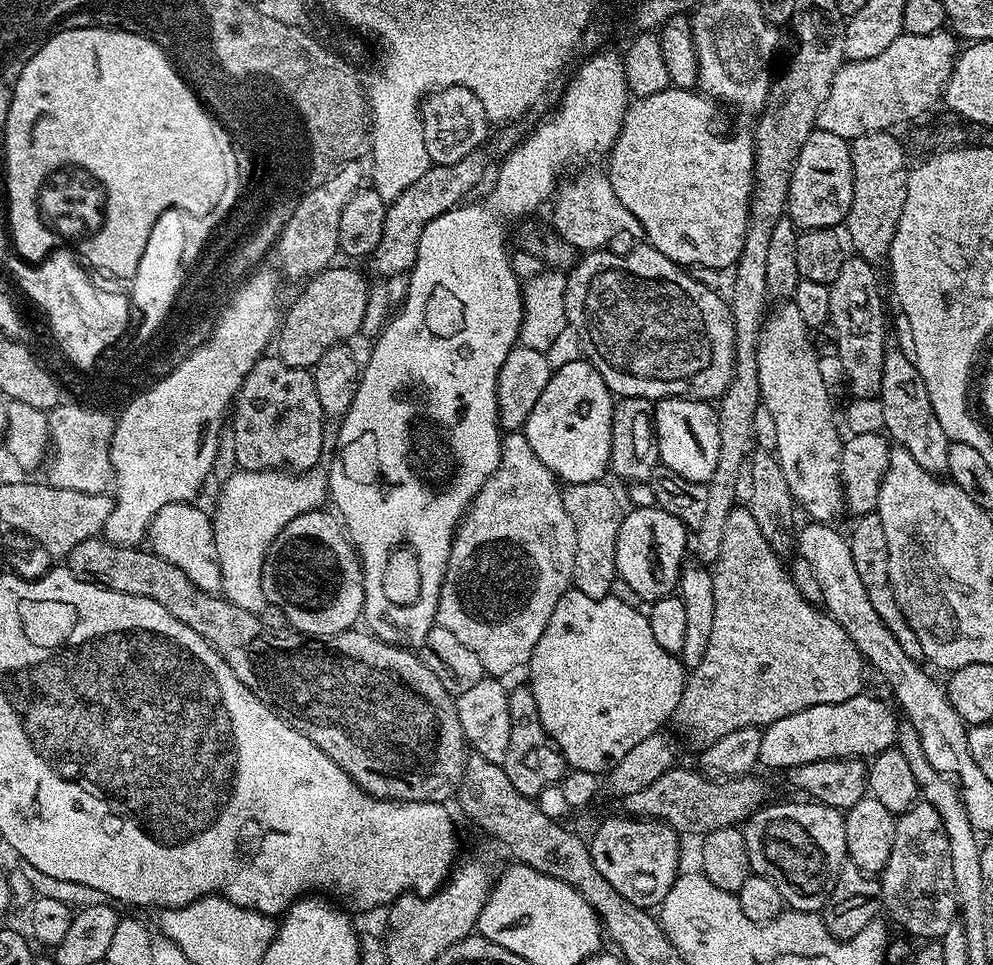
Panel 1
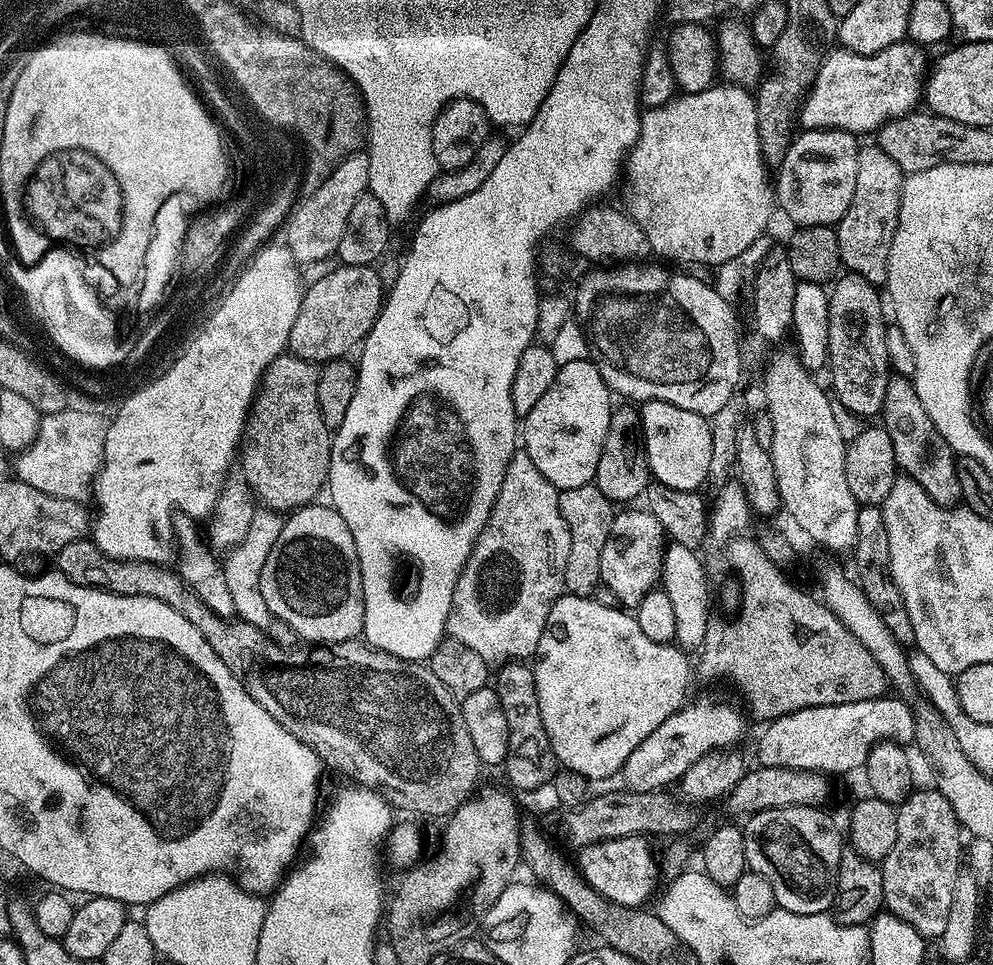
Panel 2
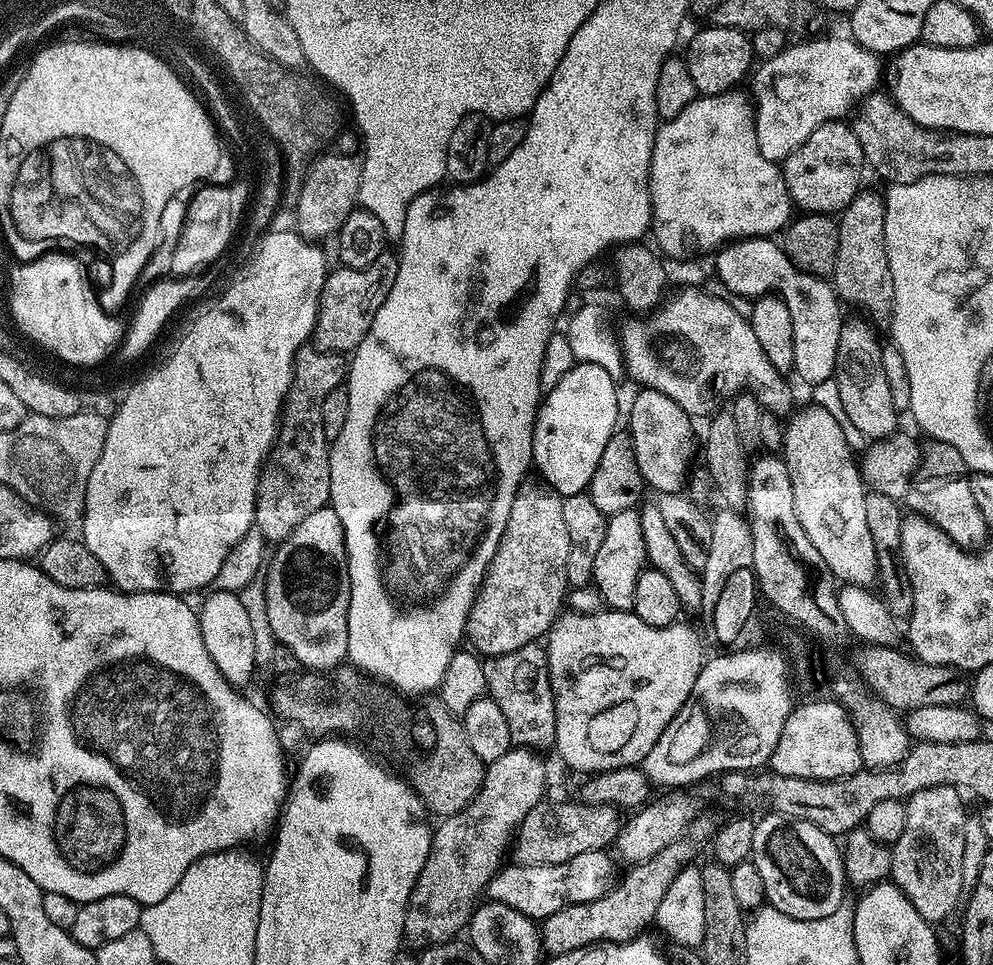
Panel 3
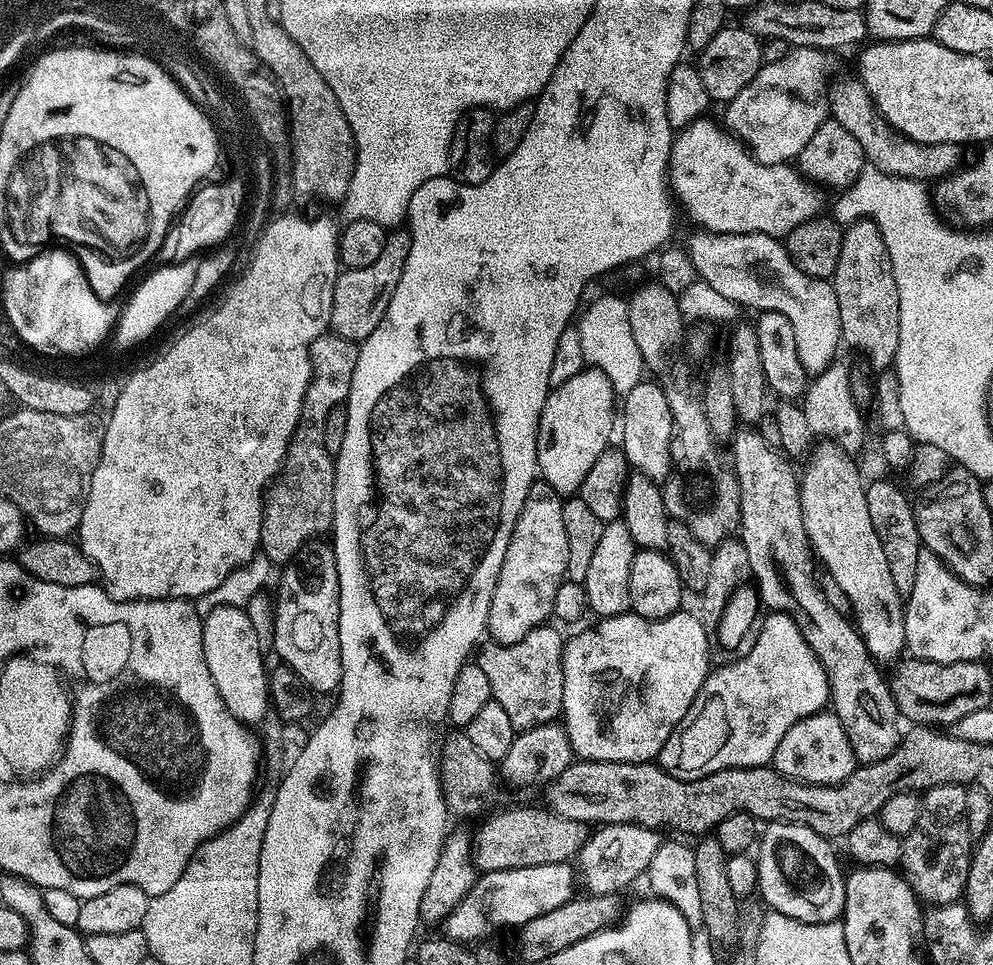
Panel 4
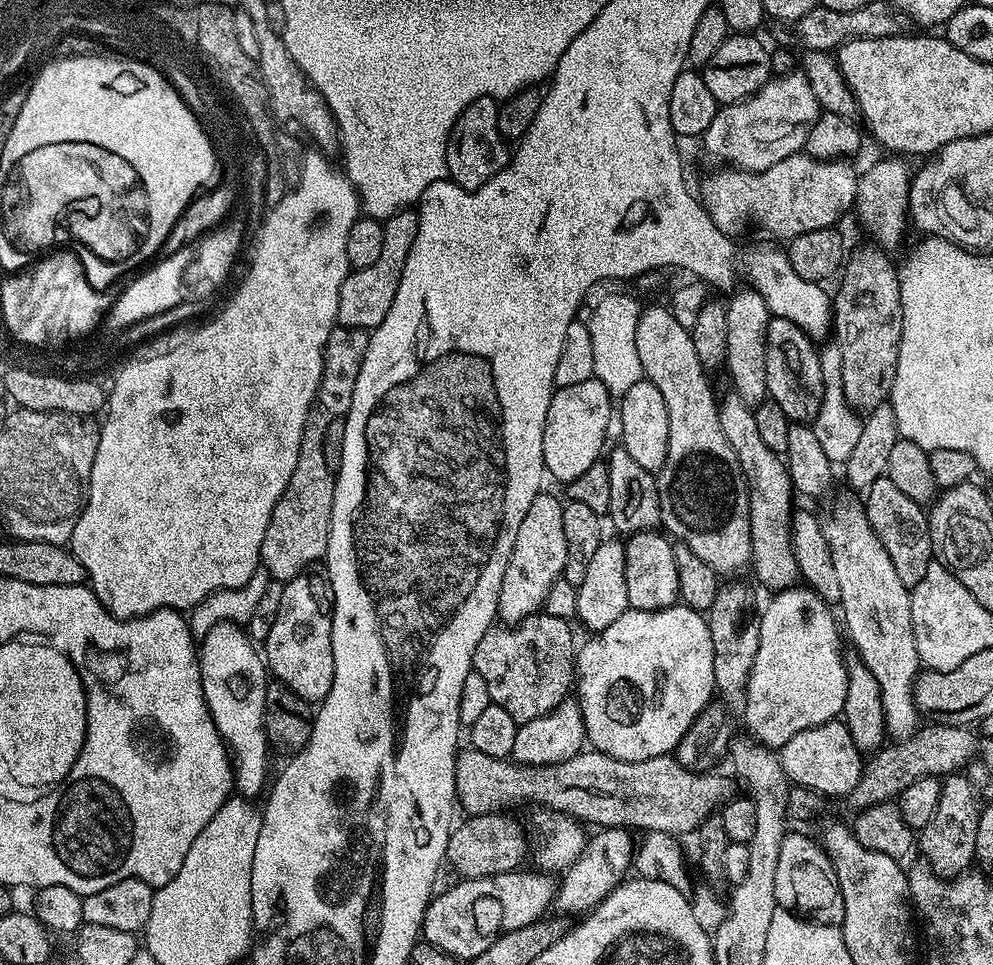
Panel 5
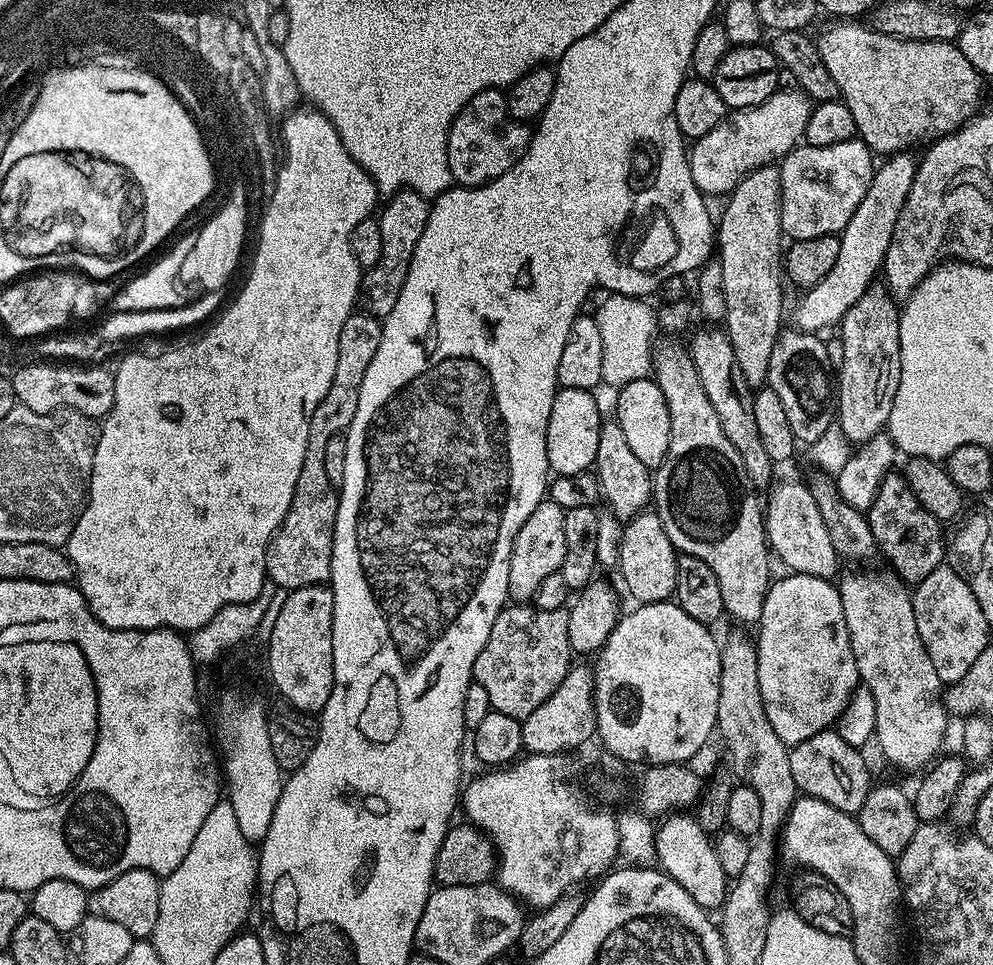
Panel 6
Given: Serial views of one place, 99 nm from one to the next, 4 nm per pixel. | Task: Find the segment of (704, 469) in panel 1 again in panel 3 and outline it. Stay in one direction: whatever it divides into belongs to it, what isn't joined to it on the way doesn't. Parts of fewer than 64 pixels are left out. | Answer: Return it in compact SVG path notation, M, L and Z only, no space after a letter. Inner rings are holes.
M640 388L632 400L632 409L627 409L627 431L632 437L634 454L638 458L638 470L642 470L642 478L649 489L657 488L657 493L678 492L685 486L684 475L692 464L692 455L697 455L698 440L692 429L693 417L674 402L666 394L653 388Z

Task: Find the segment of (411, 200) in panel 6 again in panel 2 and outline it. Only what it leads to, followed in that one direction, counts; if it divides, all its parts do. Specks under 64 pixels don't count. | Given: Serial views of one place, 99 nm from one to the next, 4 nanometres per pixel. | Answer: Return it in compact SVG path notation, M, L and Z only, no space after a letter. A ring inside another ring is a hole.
M336 266L333 272L320 276L312 285L304 288L304 297L298 310L298 318L294 318L294 326L290 326L290 338L287 351L293 356L313 362L327 362L347 357L352 347L363 345L368 332L378 318L380 308L384 305L386 284L380 281L377 269L372 266Z

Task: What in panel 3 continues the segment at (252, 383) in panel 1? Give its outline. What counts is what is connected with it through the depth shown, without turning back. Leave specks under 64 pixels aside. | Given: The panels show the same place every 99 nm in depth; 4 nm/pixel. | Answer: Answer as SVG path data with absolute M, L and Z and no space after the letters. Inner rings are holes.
M315 346L296 351L292 359L291 380L276 440L268 451L256 482L255 525L265 541L279 542L291 534L302 518L329 503L330 442L322 430L322 398L341 387L346 380L346 360L335 352L322 352Z

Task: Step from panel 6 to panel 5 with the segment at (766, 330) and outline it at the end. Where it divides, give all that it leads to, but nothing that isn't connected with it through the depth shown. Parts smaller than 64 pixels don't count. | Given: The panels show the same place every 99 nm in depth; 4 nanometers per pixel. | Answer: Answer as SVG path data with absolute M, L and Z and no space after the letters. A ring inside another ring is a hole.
M743 290L743 291L744 292L733 291L731 293L731 295L733 294L732 301L728 300L726 304L727 335L726 335L726 356L724 363L726 365L726 371L728 370L728 376L730 379L732 379L731 391L737 396L739 400L741 400L742 402L746 402L749 408L755 410L756 407L758 407L762 401L769 399L768 387L766 386L766 328L768 326L768 322L770 319L770 313L768 307L766 306L766 302L763 300L763 298L761 298L761 296L759 296L756 292L753 292L751 290Z

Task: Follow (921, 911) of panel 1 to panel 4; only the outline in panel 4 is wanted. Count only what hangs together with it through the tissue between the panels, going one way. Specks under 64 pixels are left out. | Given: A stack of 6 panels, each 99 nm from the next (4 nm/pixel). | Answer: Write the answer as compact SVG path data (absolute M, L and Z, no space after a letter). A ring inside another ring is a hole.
M940 784L927 789L921 799L918 822L901 841L901 873L917 899L925 905L947 906L957 903L963 897L974 849L974 837L969 832L966 814L965 794L965 787L958 784Z

